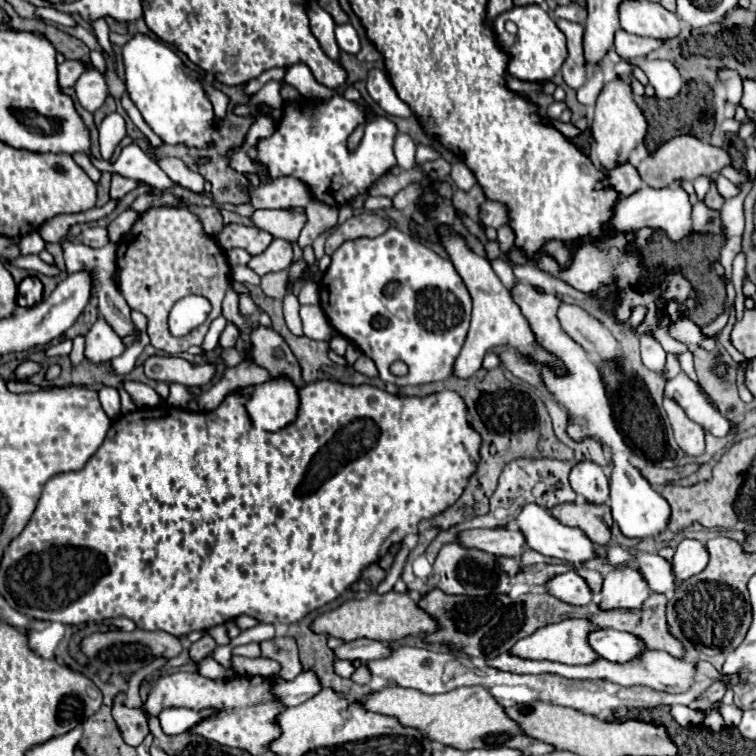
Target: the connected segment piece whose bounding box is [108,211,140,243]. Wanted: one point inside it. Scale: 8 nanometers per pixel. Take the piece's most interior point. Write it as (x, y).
(123, 223)

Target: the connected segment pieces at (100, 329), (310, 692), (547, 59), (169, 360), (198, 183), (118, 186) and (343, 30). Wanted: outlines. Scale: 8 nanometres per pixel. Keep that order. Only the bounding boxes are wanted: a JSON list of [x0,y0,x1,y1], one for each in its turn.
[[86,321,126,363],[274,669,322,707],[492,5,568,81],[144,355,216,387],[160,157,204,193],[110,173,138,199],[336,23,360,55]]

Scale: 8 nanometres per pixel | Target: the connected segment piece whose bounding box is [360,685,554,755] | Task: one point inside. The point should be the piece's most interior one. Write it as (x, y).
(469, 717)

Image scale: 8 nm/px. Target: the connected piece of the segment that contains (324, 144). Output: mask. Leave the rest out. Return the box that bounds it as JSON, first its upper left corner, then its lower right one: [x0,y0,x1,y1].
[254,93,398,207]

